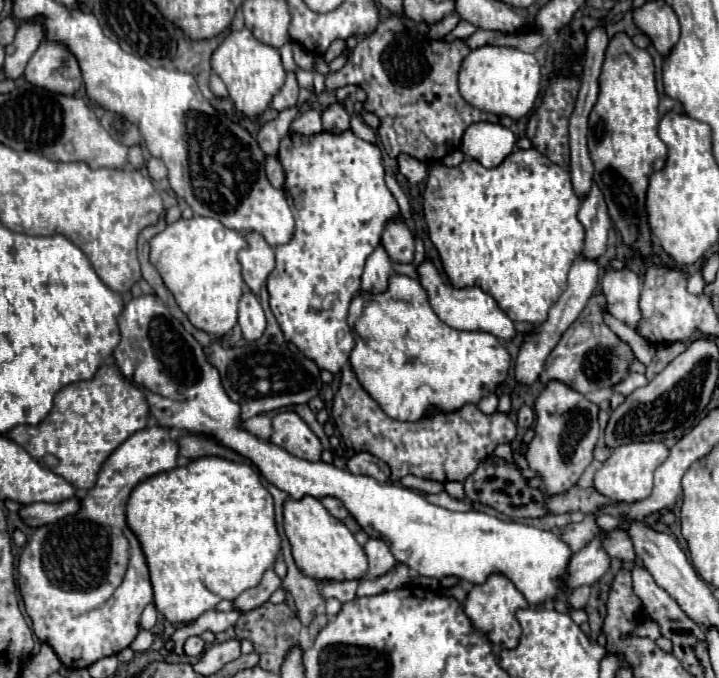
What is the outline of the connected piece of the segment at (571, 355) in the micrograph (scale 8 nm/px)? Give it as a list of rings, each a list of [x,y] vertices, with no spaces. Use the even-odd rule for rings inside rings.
[[[594,294],[580,318],[566,330],[558,346],[550,352],[546,360],[546,370],[540,376],[540,382],[546,384],[550,380],[560,380],[568,384],[570,388],[588,394],[596,390],[608,390],[620,384],[628,372],[630,372],[630,362],[634,360],[634,352],[628,342],[620,340],[606,324],[604,324],[604,310],[606,310],[606,298],[602,294]],[[574,326],[590,326],[590,334],[586,338],[576,338],[576,328]]]

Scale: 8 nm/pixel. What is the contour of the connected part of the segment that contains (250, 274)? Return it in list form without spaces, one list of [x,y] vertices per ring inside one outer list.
[[[246,232],[248,246],[240,250],[238,258],[242,264],[242,278],[246,286],[258,294],[268,274],[274,270],[274,248],[256,232]]]

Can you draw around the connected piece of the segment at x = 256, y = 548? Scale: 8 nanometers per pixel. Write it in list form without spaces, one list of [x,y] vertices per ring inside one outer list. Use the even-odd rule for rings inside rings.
[[[210,456],[156,474],[134,488],[126,516],[128,526],[138,536],[148,560],[154,604],[172,624],[194,622],[204,612],[214,610],[220,600],[232,600],[240,592],[258,586],[262,574],[274,566],[280,552],[272,496],[260,484],[258,474],[242,462]]]

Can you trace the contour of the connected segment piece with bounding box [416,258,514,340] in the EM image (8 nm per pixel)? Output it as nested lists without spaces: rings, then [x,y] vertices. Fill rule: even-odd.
[[[426,258],[422,264],[416,266],[416,274],[418,274],[418,282],[420,286],[424,286],[430,306],[434,308],[434,312],[438,314],[438,318],[442,322],[446,322],[452,328],[458,330],[484,330],[488,334],[494,334],[500,340],[510,340],[514,336],[514,324],[512,320],[498,308],[498,304],[494,302],[494,298],[486,292],[482,292],[478,286],[466,286],[466,288],[454,288],[450,282],[446,282],[440,272],[436,270],[436,266]]]

